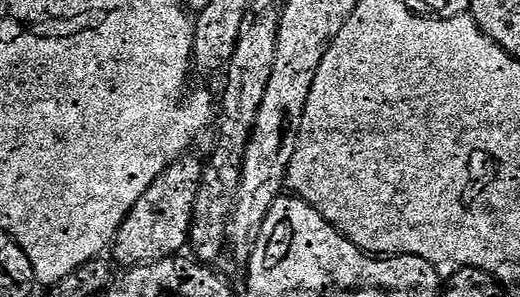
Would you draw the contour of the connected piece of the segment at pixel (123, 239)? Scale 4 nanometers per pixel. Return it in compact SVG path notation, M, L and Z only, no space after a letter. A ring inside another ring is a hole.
M195 154L185 155L167 167L138 199L113 242L111 252L123 265L121 267L132 268L161 261L186 249L198 190L202 186L204 167L202 159L199 160Z

